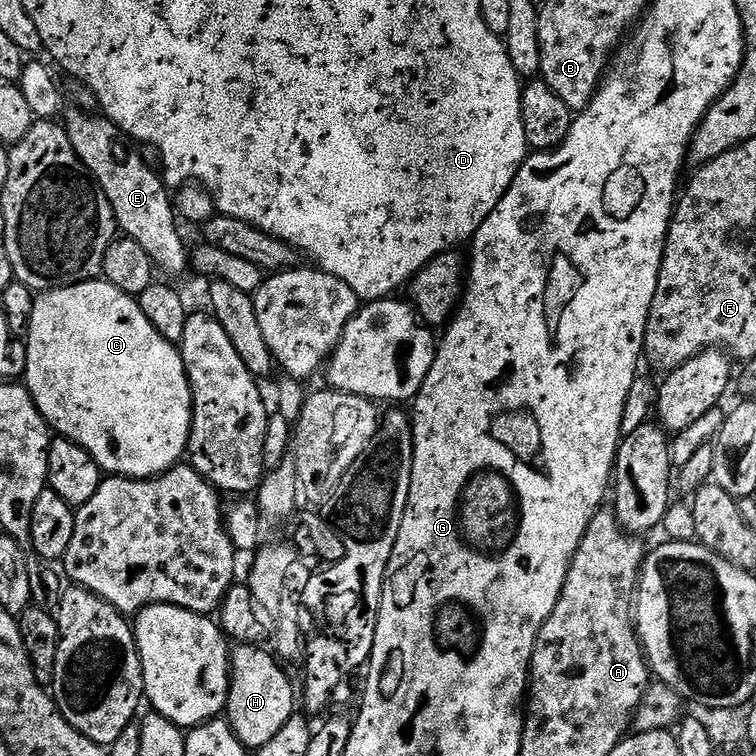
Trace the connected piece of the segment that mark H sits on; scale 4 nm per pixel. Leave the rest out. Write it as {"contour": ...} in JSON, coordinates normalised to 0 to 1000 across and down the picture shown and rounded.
{"contour":[[[323,849],[317,857],[306,864],[304,868],[304,903],[302,907],[302,934],[299,938],[299,951],[307,959],[310,971],[321,981],[324,989],[340,992],[349,984],[357,981],[368,972],[381,956],[381,951],[388,947],[390,931],[394,931],[394,921],[386,917],[386,905],[381,901],[378,890],[370,885],[372,874],[364,866],[353,868],[344,857],[337,857],[337,851]]]}

